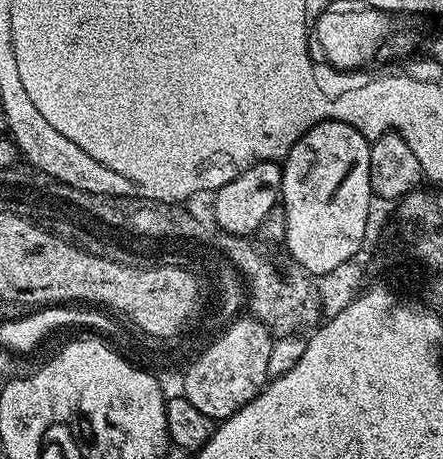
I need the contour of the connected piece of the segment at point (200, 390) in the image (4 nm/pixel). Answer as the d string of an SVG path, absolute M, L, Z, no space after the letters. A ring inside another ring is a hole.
M245 314L217 332L185 372L183 394L191 406L215 422L227 419L260 394L267 383L267 362L274 337L260 320Z

